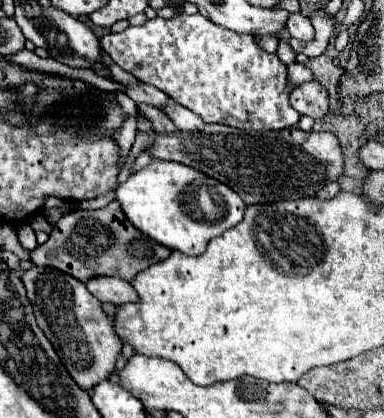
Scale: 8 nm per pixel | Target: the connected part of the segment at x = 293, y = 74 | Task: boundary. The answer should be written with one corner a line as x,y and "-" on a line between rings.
293,62
293,64
289,64
289,66
287,66
287,80
289,80
289,84
291,84
291,86
303,84
305,80
311,80
311,78
313,78
311,70
309,70
309,68
305,68
303,64

